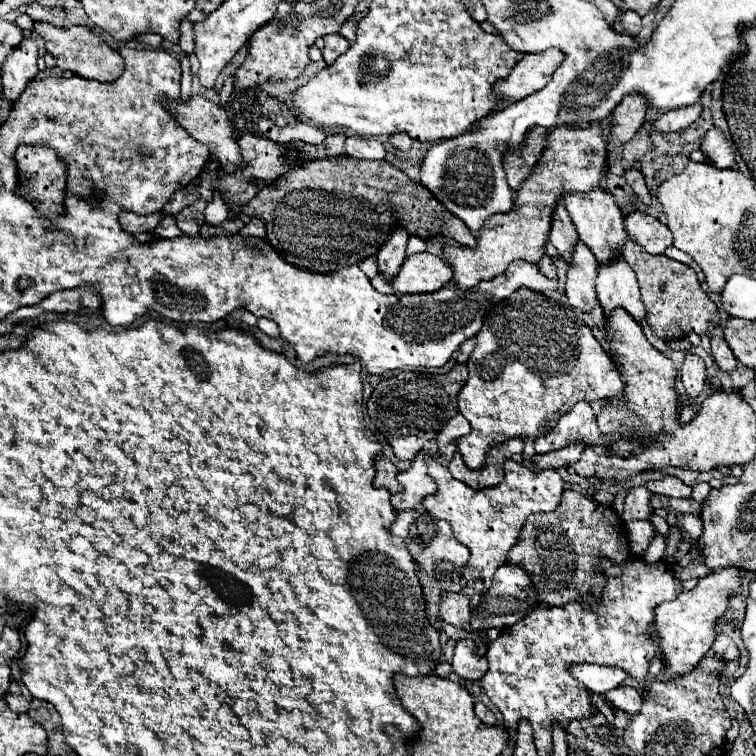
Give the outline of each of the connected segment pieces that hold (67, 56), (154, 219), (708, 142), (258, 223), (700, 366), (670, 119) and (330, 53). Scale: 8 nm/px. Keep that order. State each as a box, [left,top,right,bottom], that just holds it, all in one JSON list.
[[36,22,124,82],[120,212,162,234],[700,128,734,168],[240,218,266,238],[682,354,706,398],[654,104,702,132],[324,34,350,64]]

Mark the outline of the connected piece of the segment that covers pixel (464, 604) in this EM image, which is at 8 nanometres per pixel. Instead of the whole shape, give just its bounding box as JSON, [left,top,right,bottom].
[440,592,470,630]

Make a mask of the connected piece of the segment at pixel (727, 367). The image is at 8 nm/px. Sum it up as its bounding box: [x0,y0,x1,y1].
[712,336,736,372]

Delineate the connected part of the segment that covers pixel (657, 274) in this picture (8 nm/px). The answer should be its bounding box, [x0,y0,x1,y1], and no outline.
[624,242,720,342]

